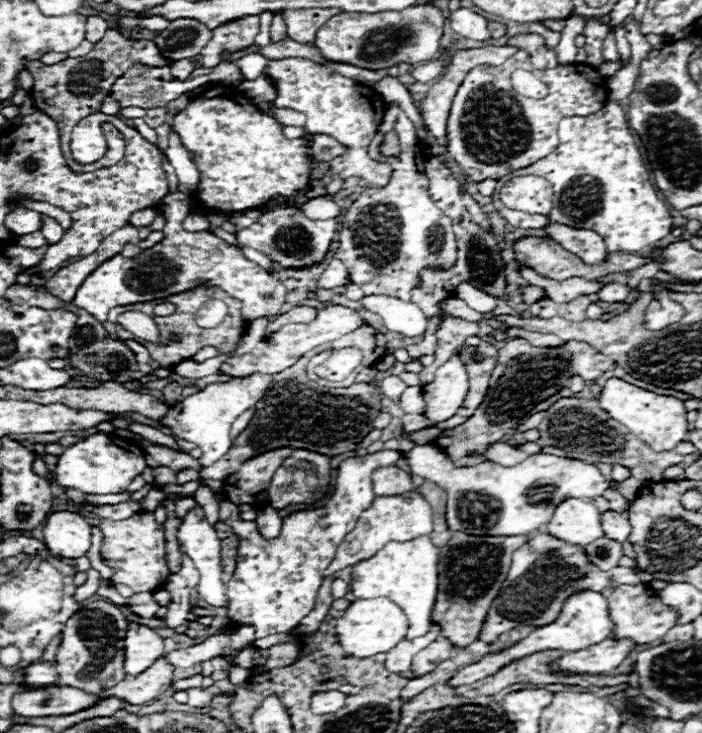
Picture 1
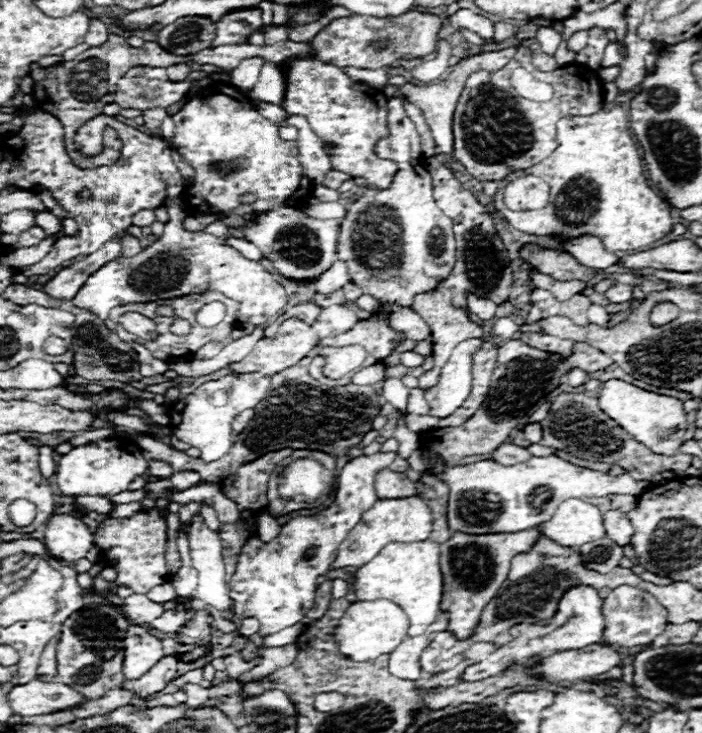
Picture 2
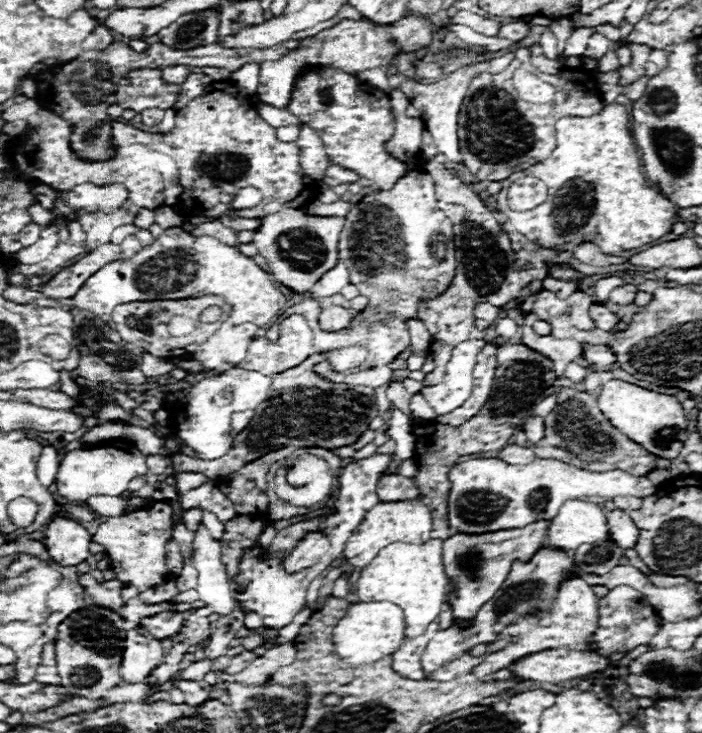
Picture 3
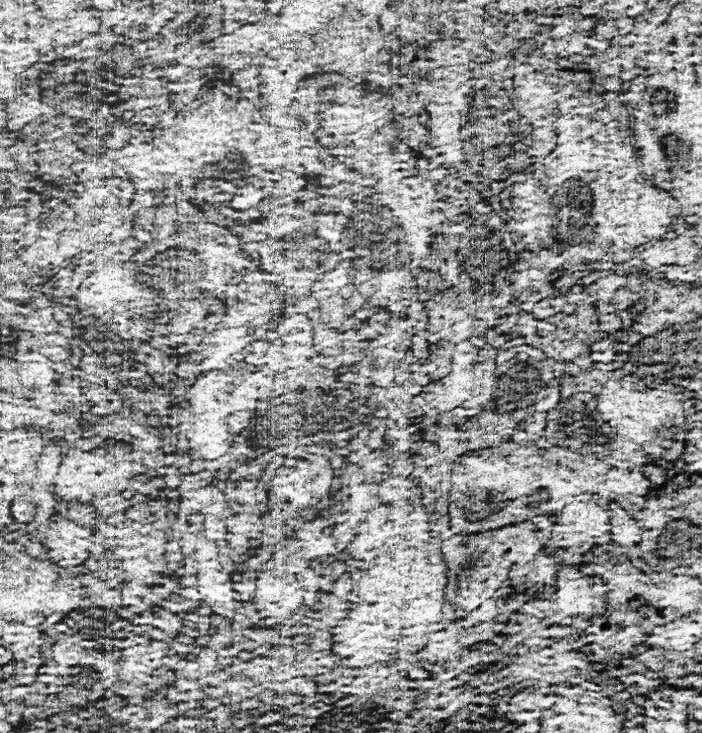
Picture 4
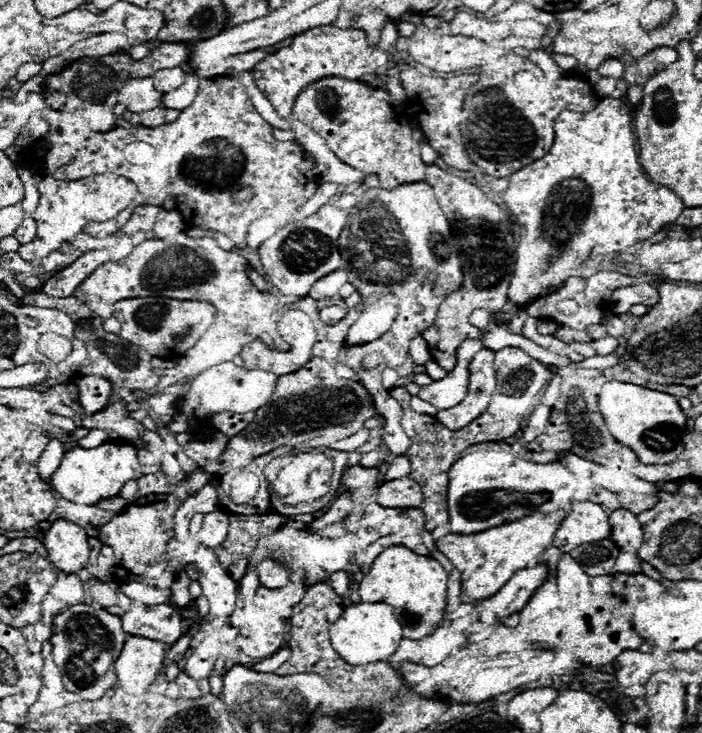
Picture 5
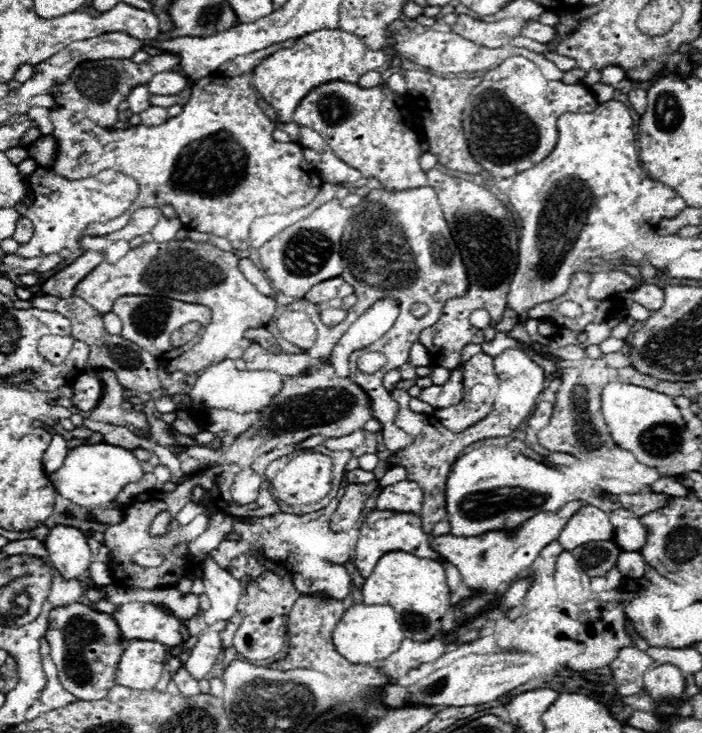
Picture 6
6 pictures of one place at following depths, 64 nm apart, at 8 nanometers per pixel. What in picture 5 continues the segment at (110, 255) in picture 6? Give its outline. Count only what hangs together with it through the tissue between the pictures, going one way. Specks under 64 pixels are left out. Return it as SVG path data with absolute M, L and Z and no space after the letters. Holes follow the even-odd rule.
M122 236L122 238L116 242L116 246L114 246L114 256L112 256L112 260L116 262L116 260L126 258L126 256L132 252L132 248L134 248L134 244L130 242L130 238L128 238L128 236Z

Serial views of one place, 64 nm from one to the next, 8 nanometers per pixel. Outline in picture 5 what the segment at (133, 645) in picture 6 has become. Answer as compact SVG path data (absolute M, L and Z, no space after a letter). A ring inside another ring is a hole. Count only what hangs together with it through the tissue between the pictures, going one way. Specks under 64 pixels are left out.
M128 636L116 660L116 678L124 688L148 688L164 670L166 648L162 642Z

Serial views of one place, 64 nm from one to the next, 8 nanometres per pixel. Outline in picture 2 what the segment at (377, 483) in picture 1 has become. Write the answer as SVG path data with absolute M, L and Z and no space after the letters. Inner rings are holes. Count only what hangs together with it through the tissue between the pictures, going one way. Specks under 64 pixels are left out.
M384 468L376 474L374 490L378 498L404 498L416 494L416 484L408 480L404 472L394 472L390 468Z

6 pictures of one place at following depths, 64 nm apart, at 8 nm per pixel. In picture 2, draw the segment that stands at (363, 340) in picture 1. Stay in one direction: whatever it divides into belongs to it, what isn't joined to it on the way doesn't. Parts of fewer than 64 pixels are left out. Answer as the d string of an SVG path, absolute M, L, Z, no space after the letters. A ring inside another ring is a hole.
M384 314L378 316L372 322L358 322L350 332L334 336L334 338L326 338L320 342L320 346L352 346L352 344L360 344L366 348L366 366L370 364L378 364L384 362L388 358L388 354L392 352L394 344L398 340L406 338L400 332L394 332L388 328Z

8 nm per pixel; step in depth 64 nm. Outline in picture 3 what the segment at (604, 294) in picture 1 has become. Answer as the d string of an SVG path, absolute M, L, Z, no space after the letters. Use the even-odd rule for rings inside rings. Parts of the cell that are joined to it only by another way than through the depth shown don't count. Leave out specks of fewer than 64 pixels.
M624 284L624 286L618 286L618 288L614 288L612 292L610 292L610 302L612 304L622 304L622 306L626 306L626 304L632 304L634 302L634 296L636 296L636 286L632 286L632 284Z

